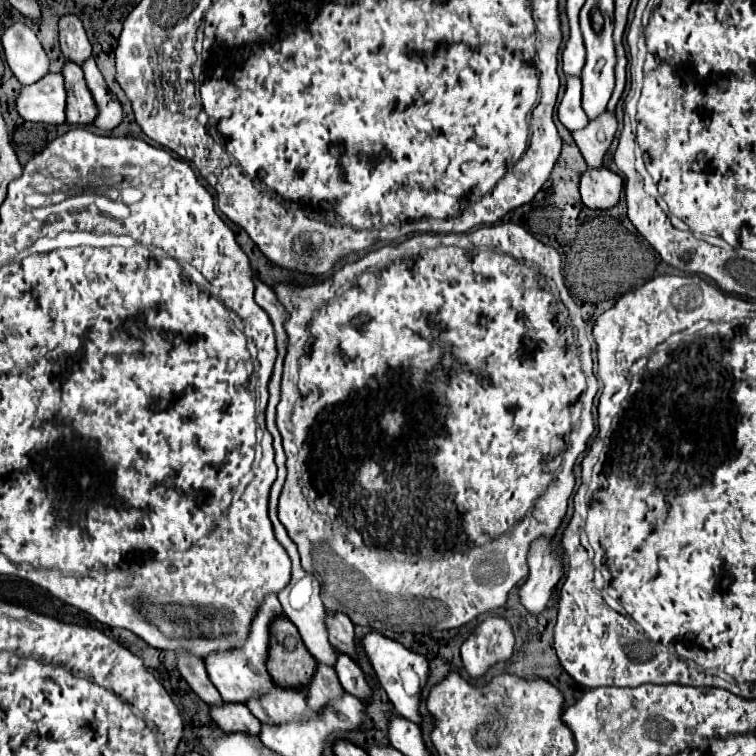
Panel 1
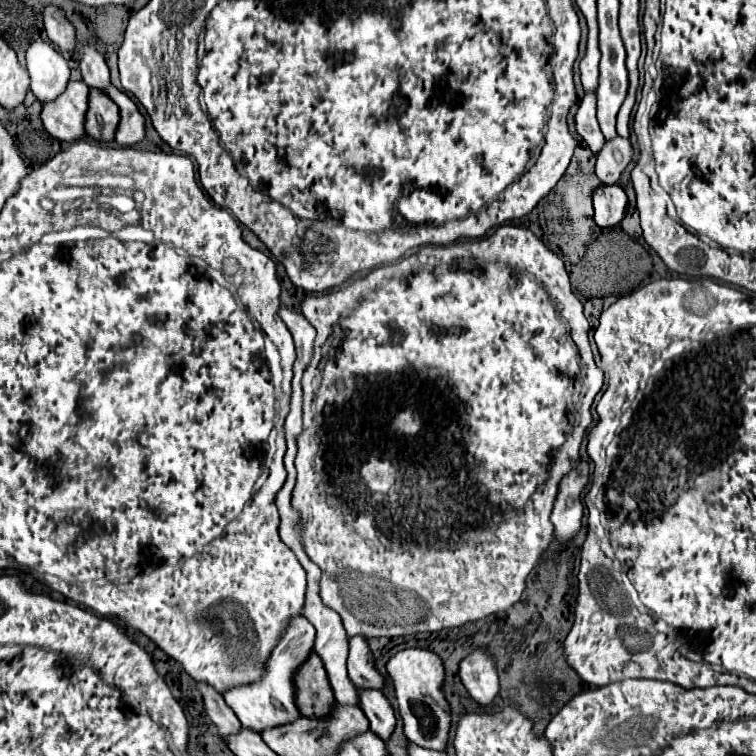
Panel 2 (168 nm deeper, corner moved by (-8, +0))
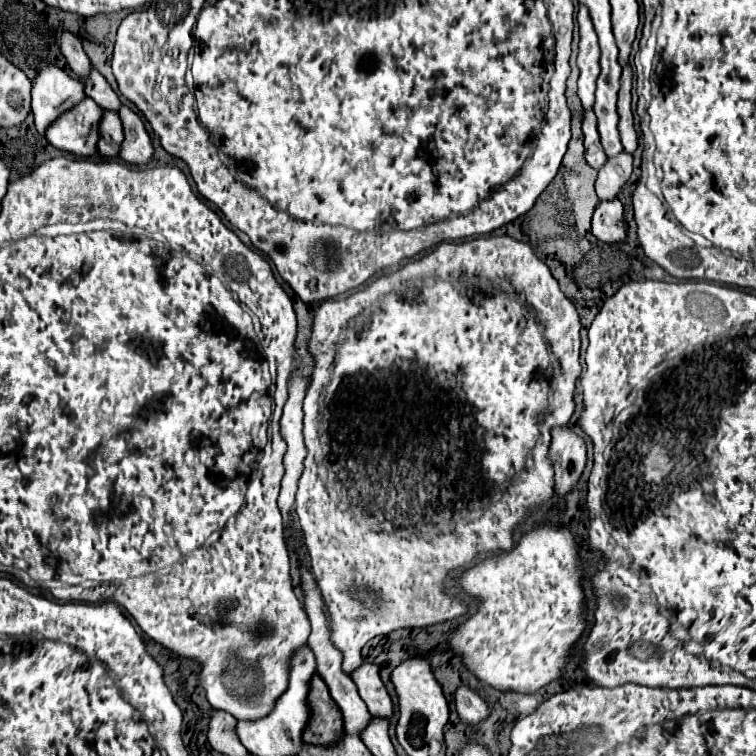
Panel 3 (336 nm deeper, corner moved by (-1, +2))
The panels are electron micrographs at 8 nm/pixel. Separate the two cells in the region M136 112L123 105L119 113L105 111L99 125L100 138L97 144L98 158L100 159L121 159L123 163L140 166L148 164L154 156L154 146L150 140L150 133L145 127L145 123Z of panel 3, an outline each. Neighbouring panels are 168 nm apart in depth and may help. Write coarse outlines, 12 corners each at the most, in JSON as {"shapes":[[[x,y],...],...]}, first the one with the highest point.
{"shapes":[[[125,105],[119,159],[147,165],[154,146],[141,117]],[[105,111],[98,158],[119,159],[124,138],[119,113]]]}

